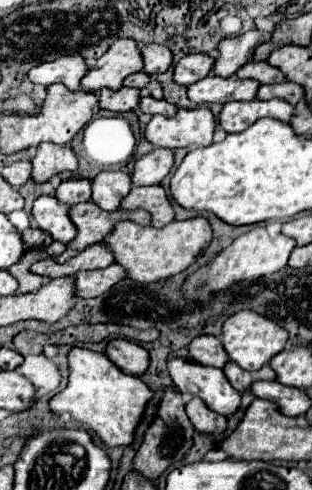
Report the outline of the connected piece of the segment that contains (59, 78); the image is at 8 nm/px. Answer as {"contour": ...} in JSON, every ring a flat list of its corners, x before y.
{"contour":[[60,56,54,62,38,64,28,72,28,78,34,84,50,86,54,82,62,82,70,90,80,90,80,80,88,72,88,64,82,56]]}

